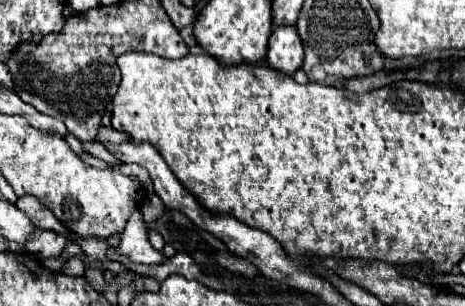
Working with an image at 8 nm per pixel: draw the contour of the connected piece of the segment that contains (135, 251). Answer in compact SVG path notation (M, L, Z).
M140 207L136 211L132 211L124 231L122 231L122 239L118 245L118 251L122 257L126 257L132 263L144 263L144 265L162 265L166 261L162 251L156 251L150 243L148 243L148 235L144 229L144 221L142 221L142 211Z

